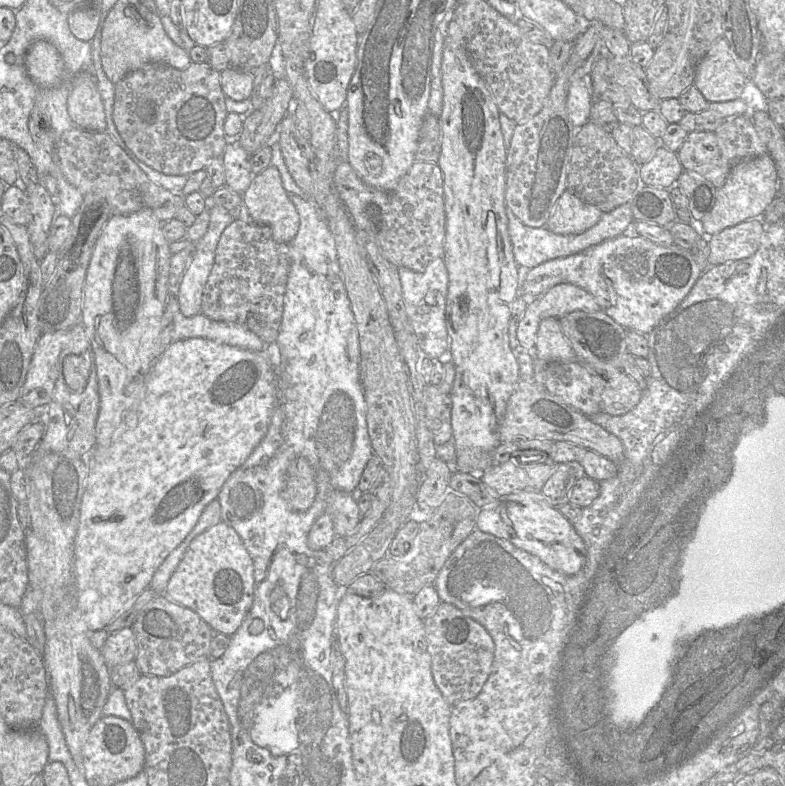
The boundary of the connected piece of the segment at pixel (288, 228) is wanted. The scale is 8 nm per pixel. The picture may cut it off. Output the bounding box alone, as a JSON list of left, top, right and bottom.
[242,165,300,243]

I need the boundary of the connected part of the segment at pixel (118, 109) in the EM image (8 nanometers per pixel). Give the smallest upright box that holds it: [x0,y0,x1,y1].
[113,62,228,175]

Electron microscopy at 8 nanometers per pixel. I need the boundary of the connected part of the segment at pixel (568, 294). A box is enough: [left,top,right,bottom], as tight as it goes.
[517,283,601,352]

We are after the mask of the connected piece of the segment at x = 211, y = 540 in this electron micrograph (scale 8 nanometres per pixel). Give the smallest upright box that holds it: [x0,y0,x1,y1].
[164,521,254,637]

